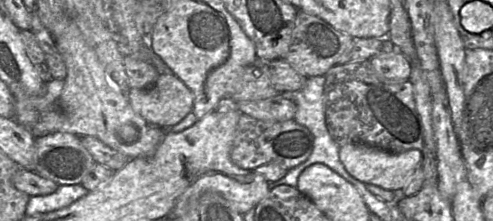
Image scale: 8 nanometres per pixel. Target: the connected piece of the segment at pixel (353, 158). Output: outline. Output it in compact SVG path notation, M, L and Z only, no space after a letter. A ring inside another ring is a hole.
M351 143L340 146L339 158L347 172L360 182L395 191L407 185L416 166L422 161L422 153L419 150L394 153L366 144Z

